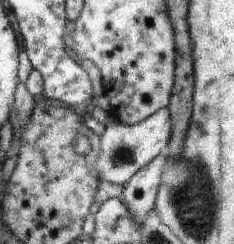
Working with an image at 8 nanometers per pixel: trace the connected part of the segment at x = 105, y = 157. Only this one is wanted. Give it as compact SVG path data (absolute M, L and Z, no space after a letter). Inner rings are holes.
M168 107L156 111L138 124L127 125L119 121L108 124L105 132L95 140L95 146L100 149L96 170L104 181L125 186L140 169L146 168L159 154L165 153L171 134L172 121Z

